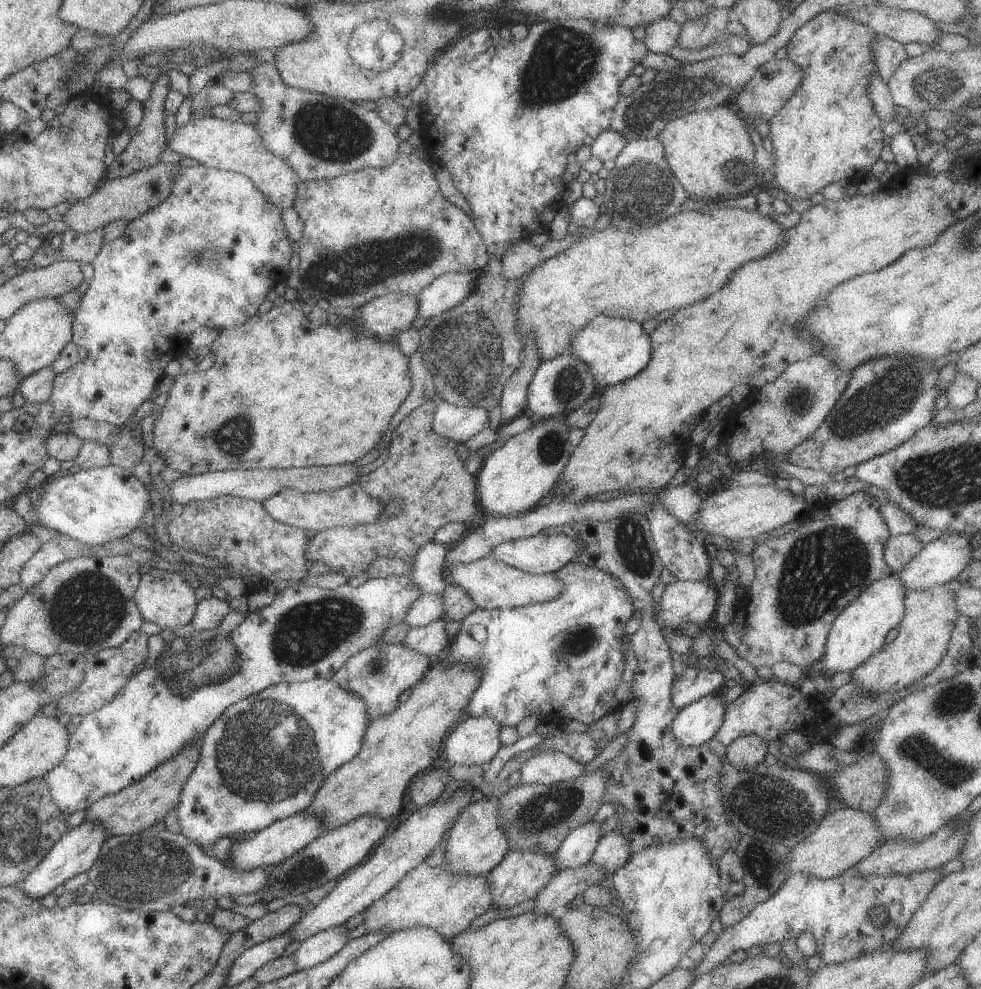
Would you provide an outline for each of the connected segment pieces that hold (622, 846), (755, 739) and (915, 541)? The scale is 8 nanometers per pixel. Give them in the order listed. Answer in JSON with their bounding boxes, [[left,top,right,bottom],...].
[[591,831,631,876],[725,735,768,771],[883,533,924,574]]

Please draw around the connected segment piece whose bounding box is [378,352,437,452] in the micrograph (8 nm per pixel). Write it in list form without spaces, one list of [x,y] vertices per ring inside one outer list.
[[[420,352],[412,354],[410,357],[410,374],[413,382],[412,390],[406,400],[400,405],[398,412],[392,417],[389,429],[383,436],[383,440],[378,444],[382,452],[388,448],[391,434],[394,429],[410,414],[415,408],[422,406],[425,402],[437,398],[435,382],[432,373],[425,367],[423,356]]]

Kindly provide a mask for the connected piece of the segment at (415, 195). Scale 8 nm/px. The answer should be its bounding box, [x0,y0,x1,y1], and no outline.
[293,155,491,310]

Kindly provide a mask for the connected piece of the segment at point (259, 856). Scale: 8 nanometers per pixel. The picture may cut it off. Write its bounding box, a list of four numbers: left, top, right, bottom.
[228,811,326,871]

